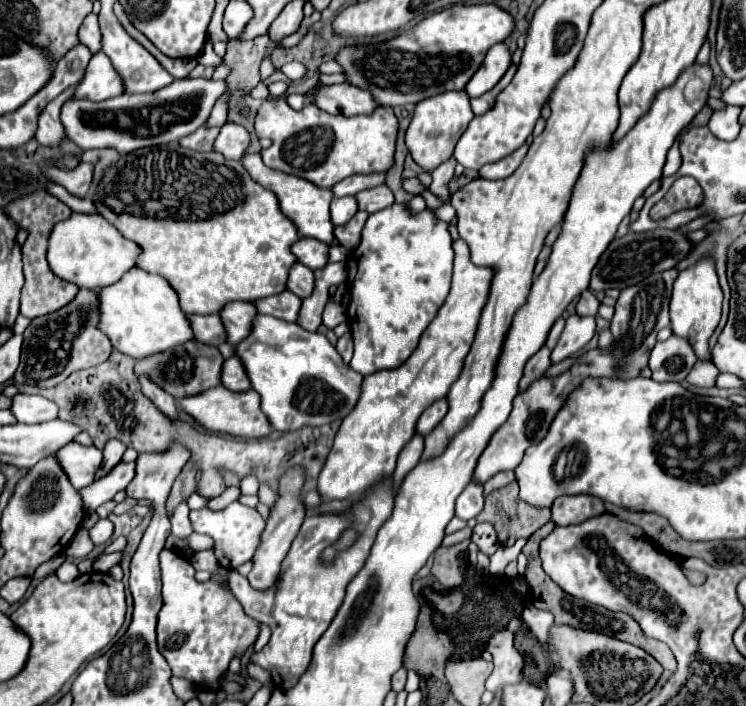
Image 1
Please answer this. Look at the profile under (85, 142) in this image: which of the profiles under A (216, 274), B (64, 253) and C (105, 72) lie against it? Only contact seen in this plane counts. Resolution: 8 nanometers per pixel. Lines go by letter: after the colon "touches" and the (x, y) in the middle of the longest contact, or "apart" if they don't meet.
A: touches (148, 145)
B: apart
C: touches (99, 100)

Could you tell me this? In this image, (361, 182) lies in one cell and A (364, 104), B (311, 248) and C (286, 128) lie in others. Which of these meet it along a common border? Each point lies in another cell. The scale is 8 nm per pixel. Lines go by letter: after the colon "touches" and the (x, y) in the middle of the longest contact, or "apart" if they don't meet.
A: apart
B: apart
C: touches (357, 174)

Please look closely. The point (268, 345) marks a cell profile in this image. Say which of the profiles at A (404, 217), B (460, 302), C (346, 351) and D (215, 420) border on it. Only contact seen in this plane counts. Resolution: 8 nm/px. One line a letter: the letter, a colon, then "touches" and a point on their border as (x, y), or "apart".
A: touches (355, 370)
B: touches (356, 401)
C: touches (340, 356)
D: touches (261, 410)

